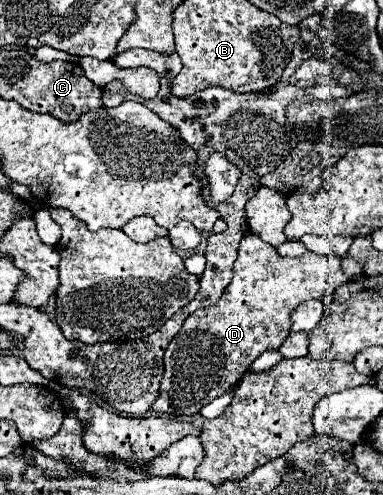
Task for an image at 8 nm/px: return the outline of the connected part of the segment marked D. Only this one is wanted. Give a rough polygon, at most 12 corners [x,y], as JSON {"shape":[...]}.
{"shape":[[254,231],[218,303],[164,355],[150,409],[200,413],[284,343],[294,307],[346,281]]}

